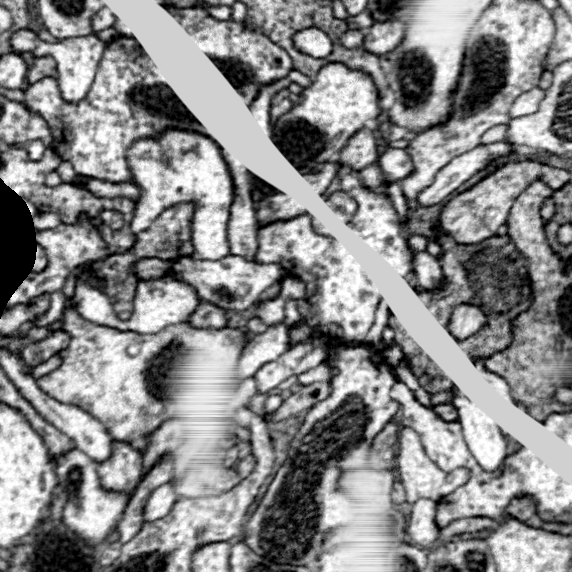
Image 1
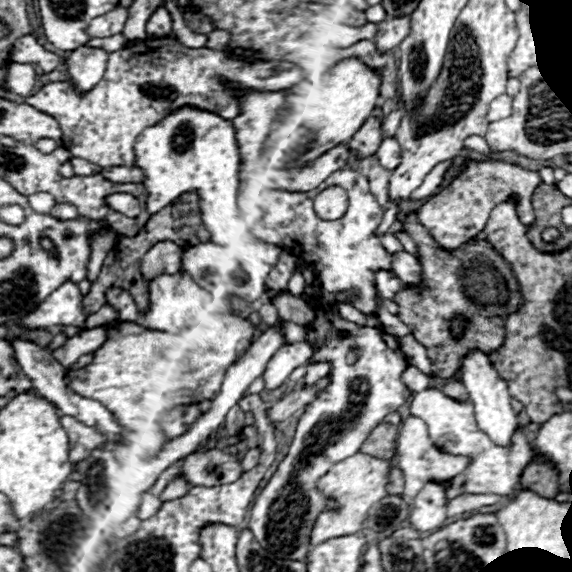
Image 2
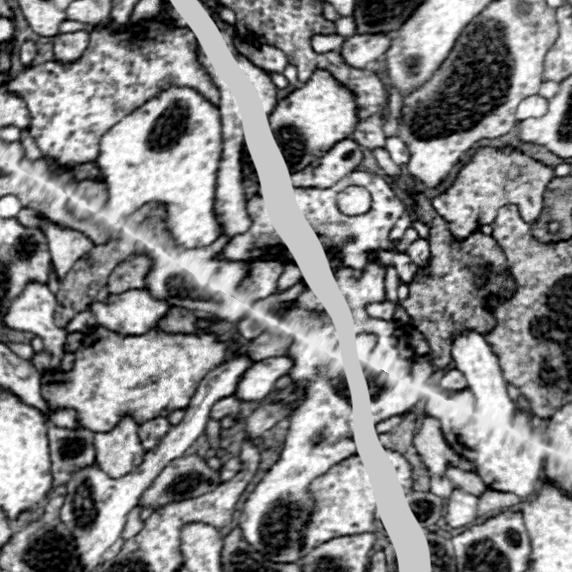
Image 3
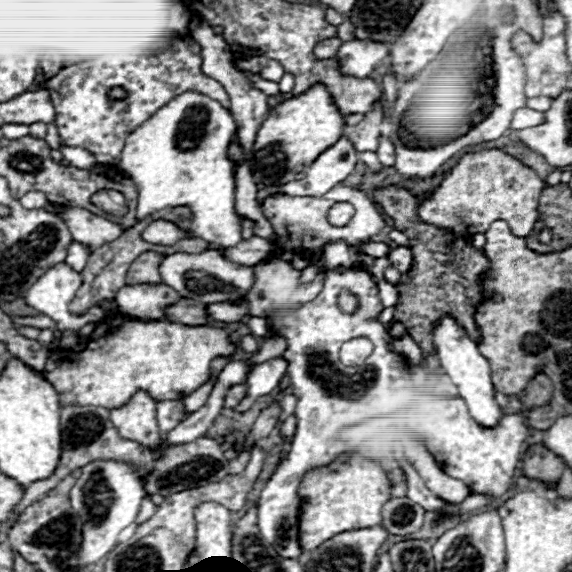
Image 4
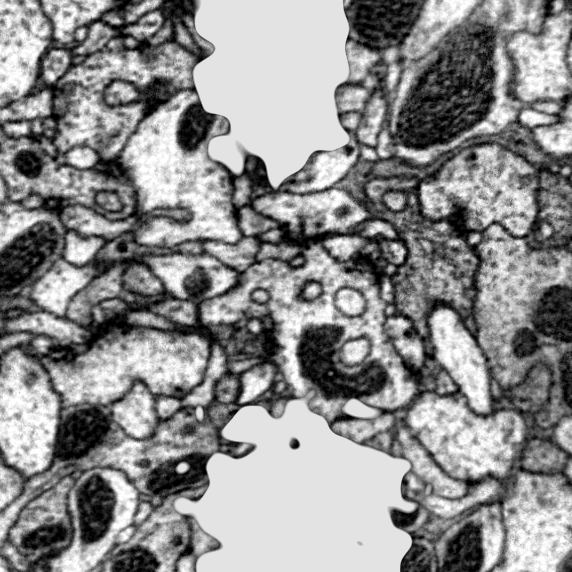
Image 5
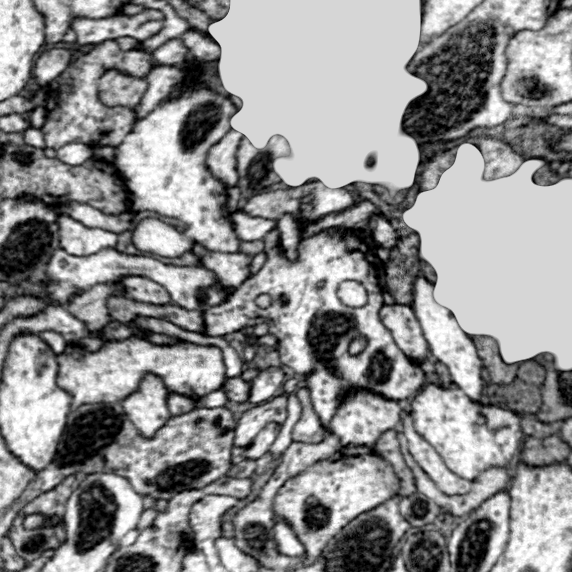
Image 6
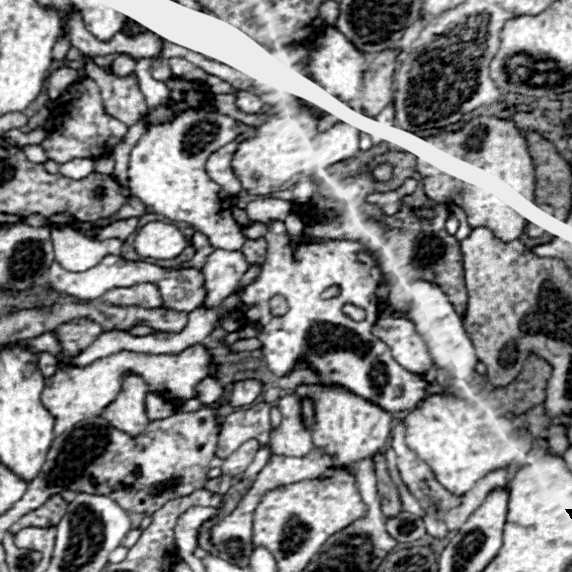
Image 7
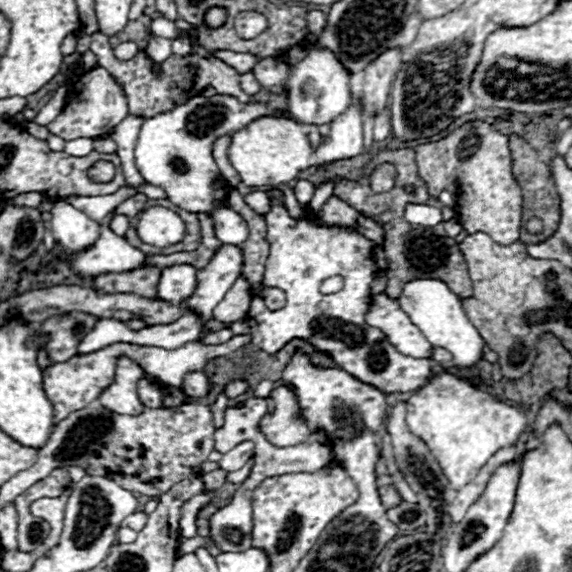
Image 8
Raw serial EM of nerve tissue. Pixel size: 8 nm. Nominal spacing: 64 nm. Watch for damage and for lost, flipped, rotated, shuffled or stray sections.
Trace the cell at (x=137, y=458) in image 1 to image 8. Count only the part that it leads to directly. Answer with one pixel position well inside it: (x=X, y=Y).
(x=122, y=399)

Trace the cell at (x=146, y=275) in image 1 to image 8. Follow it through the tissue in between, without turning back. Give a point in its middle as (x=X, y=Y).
(x=144, y=282)

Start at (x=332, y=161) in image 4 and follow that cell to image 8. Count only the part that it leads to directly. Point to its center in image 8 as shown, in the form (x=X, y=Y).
(x=346, y=139)

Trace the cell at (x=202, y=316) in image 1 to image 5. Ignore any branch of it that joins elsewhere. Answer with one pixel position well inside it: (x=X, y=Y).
(x=184, y=313)

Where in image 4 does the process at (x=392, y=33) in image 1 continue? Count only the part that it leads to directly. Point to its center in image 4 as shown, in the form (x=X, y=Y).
(x=355, y=58)

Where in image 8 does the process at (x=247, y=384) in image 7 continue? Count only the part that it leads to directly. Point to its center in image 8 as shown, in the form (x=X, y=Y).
(x=236, y=388)

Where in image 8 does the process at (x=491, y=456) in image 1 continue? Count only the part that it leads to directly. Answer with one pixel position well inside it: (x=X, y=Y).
(x=434, y=308)

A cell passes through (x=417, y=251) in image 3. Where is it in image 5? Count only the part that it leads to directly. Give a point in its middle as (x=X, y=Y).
(x=394, y=252)

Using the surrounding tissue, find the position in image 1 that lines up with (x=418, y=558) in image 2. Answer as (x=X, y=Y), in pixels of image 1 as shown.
(x=419, y=571)

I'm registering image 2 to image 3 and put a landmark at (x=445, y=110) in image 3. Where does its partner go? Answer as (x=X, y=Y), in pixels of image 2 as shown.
(x=436, y=107)

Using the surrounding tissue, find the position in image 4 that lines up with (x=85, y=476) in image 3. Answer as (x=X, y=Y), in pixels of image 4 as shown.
(x=99, y=457)

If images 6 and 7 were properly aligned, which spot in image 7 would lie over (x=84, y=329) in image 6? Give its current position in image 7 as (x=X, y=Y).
(x=73, y=346)

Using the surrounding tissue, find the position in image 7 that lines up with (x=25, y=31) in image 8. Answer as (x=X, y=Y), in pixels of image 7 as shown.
(x=12, y=43)

